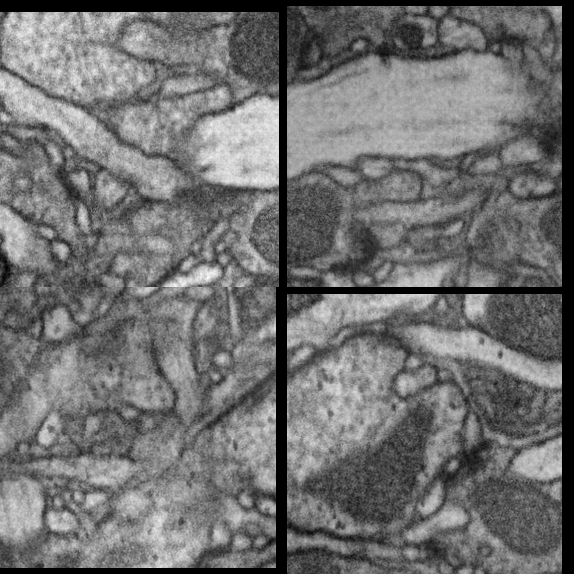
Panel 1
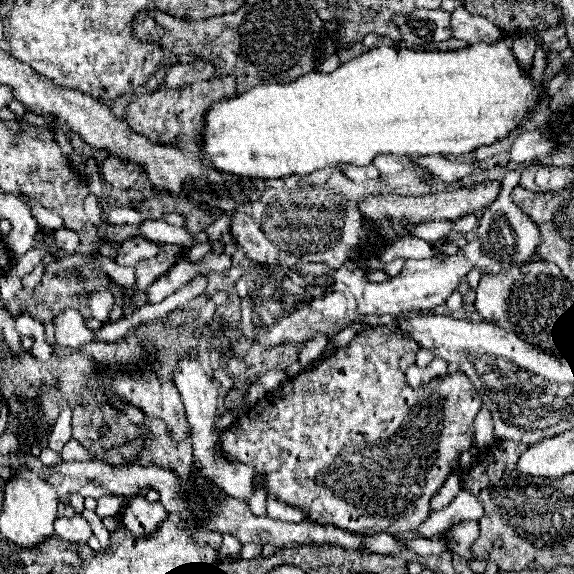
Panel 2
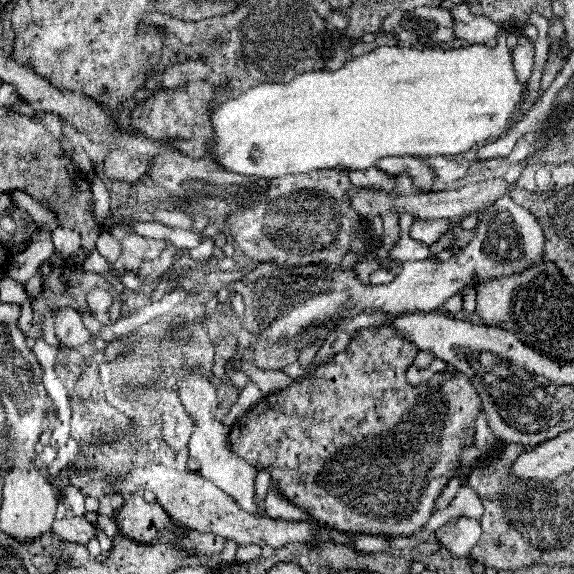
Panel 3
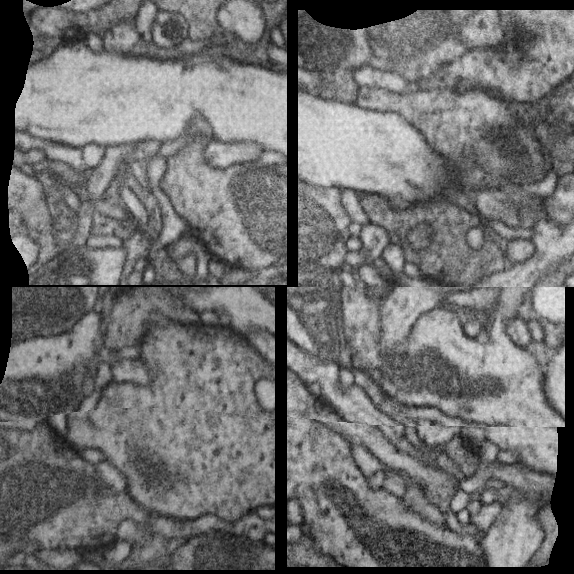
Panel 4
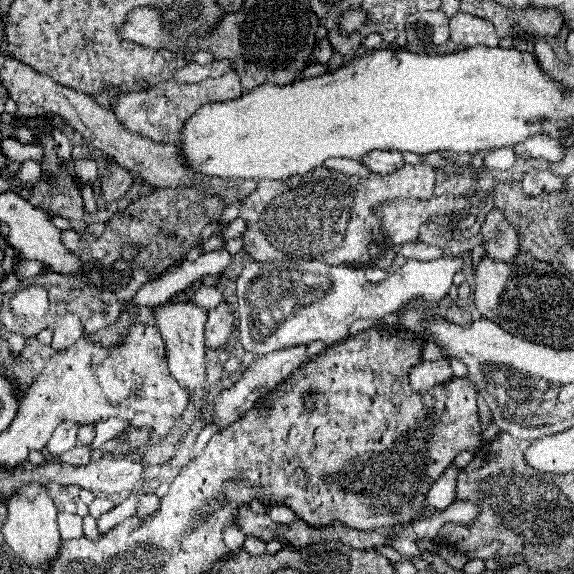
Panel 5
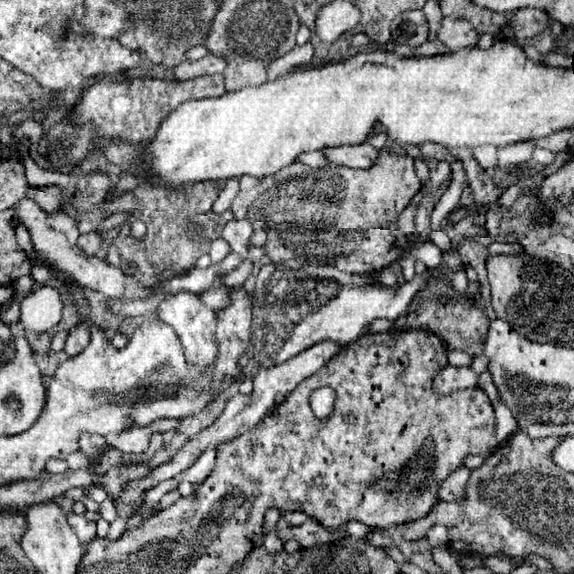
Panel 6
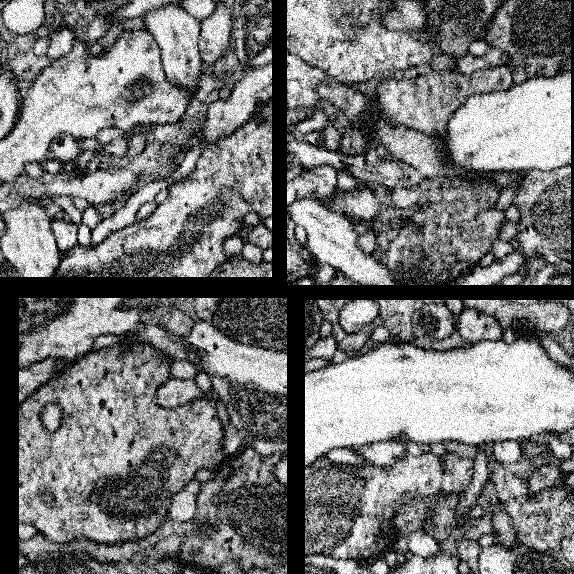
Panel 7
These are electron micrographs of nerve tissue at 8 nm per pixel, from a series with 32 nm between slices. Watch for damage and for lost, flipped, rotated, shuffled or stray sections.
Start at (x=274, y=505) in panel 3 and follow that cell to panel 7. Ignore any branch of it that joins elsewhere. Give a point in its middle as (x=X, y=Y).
(x=24, y=532)

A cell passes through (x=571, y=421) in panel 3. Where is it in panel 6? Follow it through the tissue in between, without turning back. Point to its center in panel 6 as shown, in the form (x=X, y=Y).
(x=554, y=391)

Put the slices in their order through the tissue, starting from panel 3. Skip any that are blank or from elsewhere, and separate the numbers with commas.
3, 2, 1, 5, 7, 6, 4

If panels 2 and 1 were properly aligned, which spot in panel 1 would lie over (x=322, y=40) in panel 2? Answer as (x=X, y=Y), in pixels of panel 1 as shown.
(x=310, y=45)

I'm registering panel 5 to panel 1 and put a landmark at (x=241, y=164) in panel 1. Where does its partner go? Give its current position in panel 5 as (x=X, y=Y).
(x=249, y=152)

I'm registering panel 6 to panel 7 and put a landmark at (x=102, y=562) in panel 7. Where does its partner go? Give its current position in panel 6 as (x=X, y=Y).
(x=374, y=548)

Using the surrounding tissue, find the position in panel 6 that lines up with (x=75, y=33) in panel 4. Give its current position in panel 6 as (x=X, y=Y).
(x=503, y=33)

